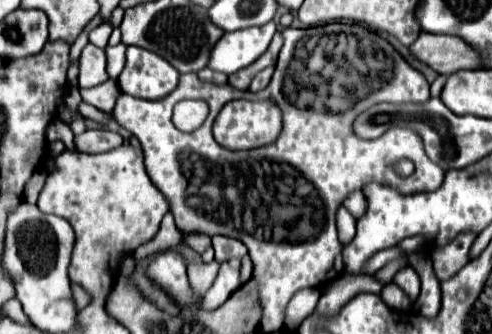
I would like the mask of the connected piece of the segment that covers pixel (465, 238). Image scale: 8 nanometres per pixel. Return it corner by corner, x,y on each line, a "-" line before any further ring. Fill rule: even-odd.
461,233
457,241
451,241
451,245
433,251
433,269
439,281
451,279
461,267
465,267
471,261
469,251
473,241
475,241
473,233

